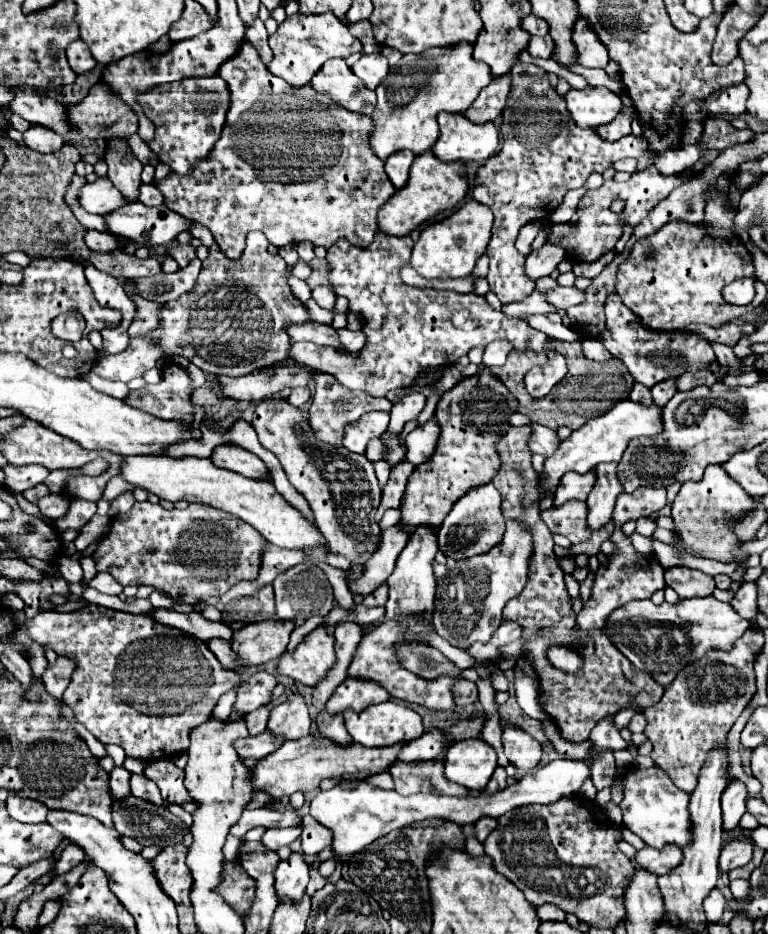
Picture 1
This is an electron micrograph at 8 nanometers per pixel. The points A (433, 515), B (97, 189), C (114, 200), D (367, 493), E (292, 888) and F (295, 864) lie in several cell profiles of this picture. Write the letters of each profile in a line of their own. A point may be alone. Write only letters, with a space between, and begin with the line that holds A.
A
B C
D
E F

